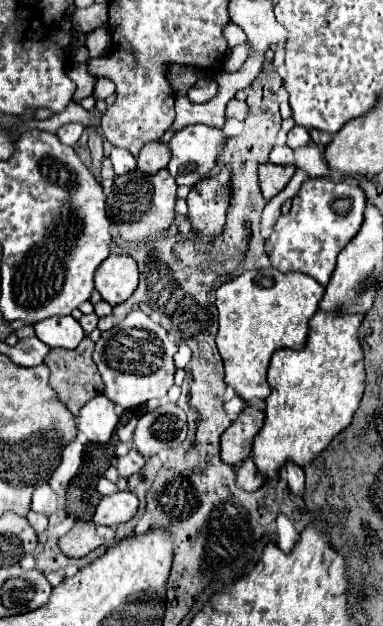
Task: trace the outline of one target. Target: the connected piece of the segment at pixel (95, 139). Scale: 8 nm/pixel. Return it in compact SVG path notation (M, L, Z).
M96 129L90 131L90 139L88 139L88 147L92 153L92 175L100 181L100 169L102 169L102 137Z

